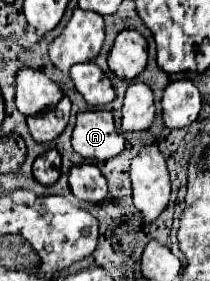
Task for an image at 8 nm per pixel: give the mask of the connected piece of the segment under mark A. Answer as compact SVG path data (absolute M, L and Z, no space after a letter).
M78 112L72 146L84 158L108 160L124 150L124 136L116 132L112 112Z

